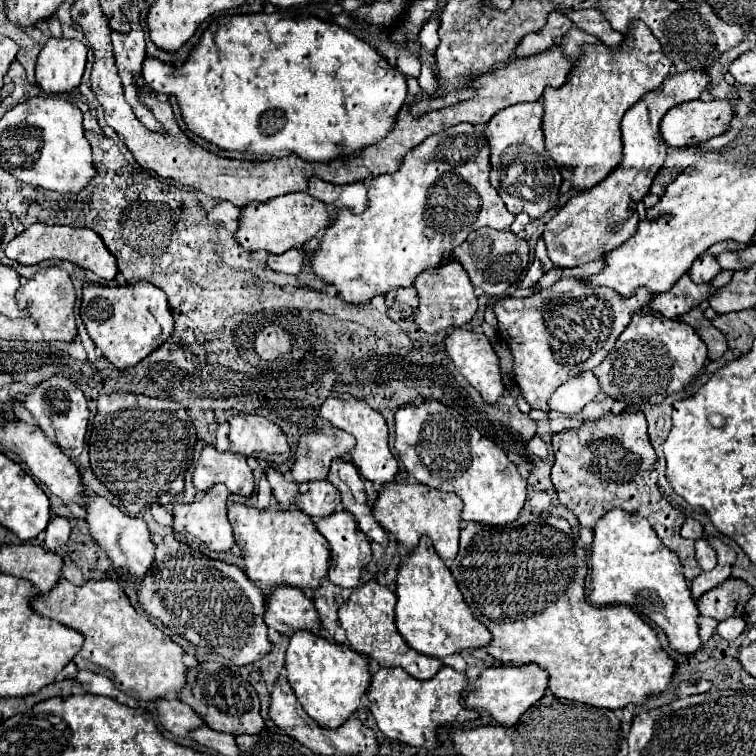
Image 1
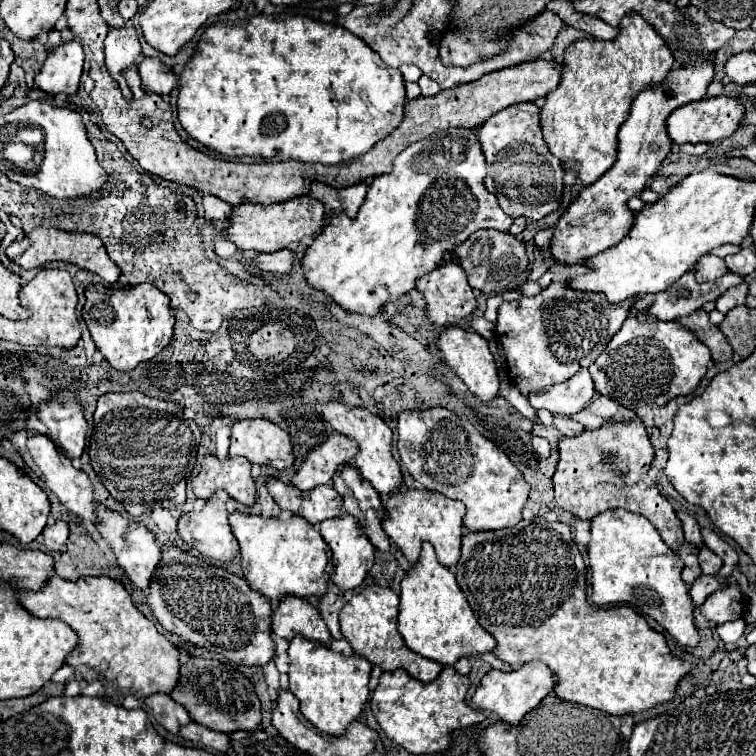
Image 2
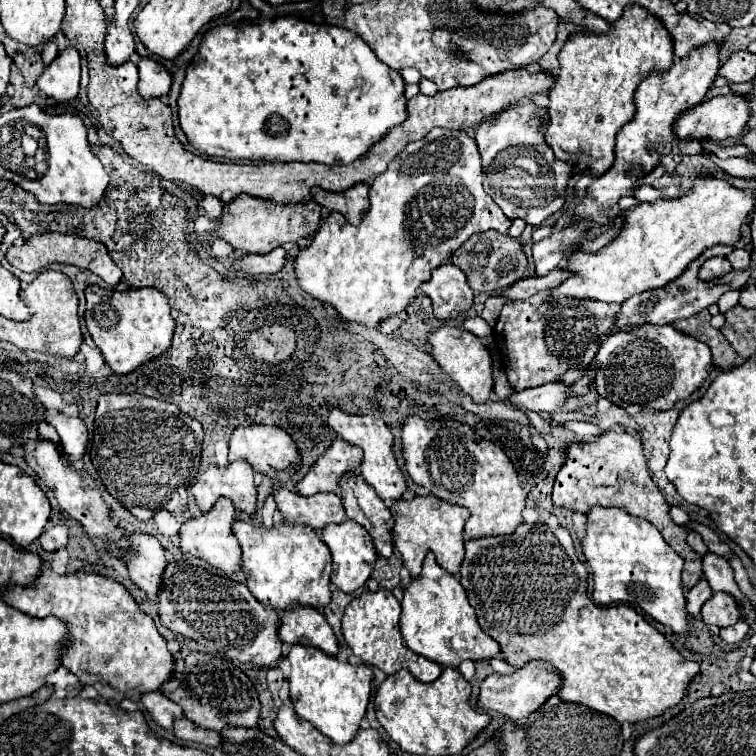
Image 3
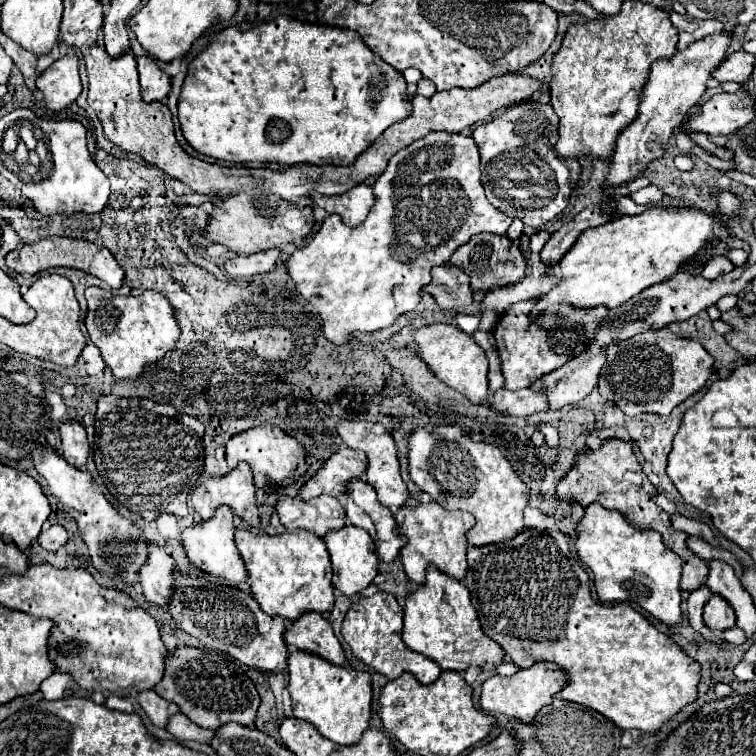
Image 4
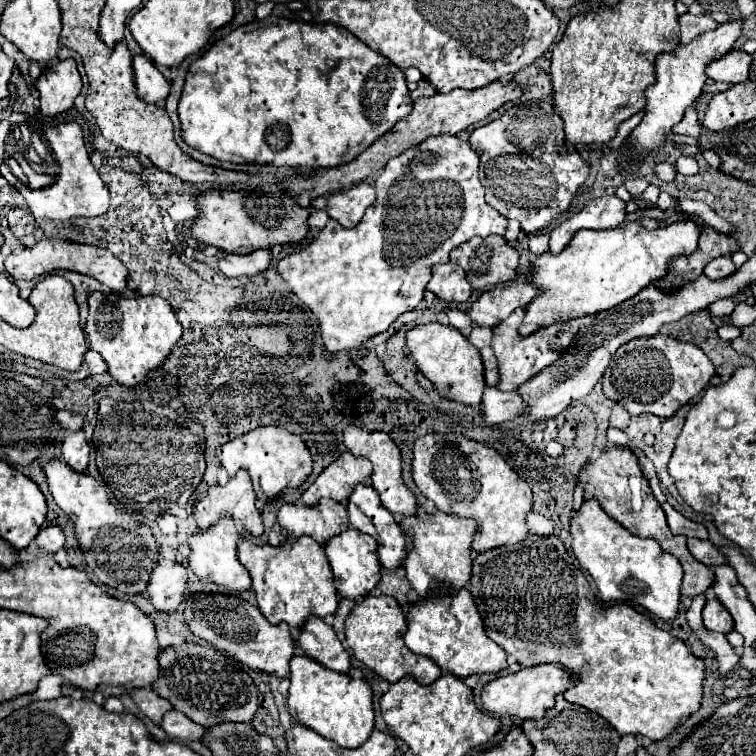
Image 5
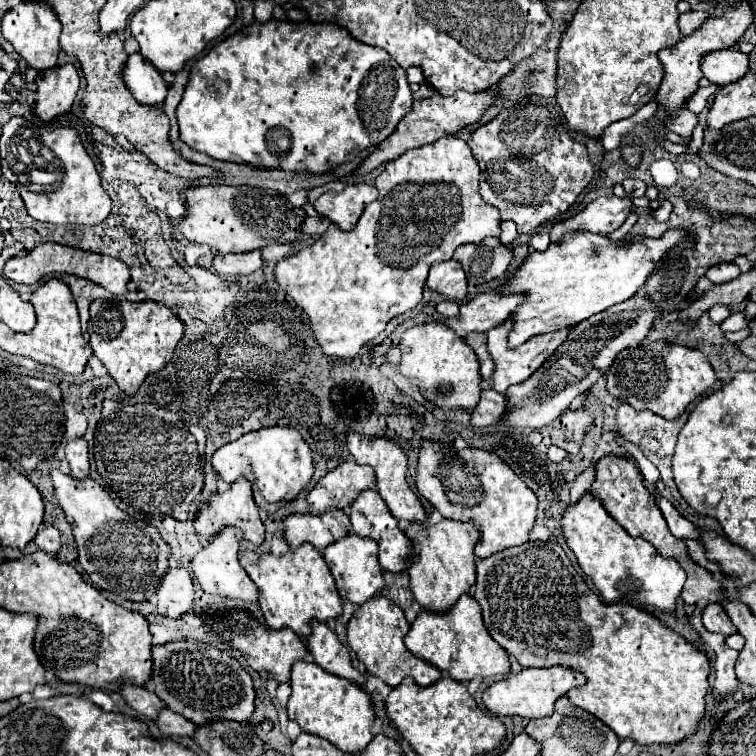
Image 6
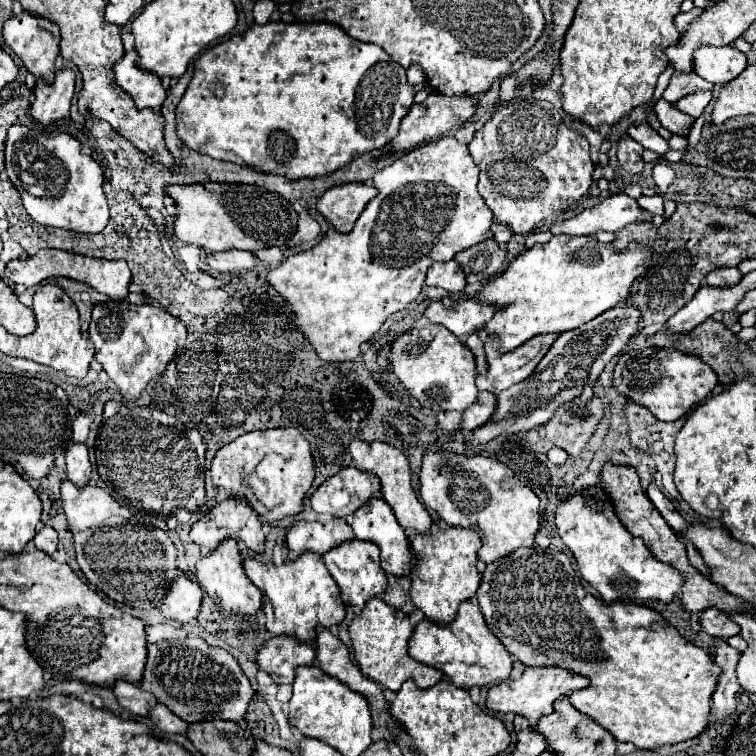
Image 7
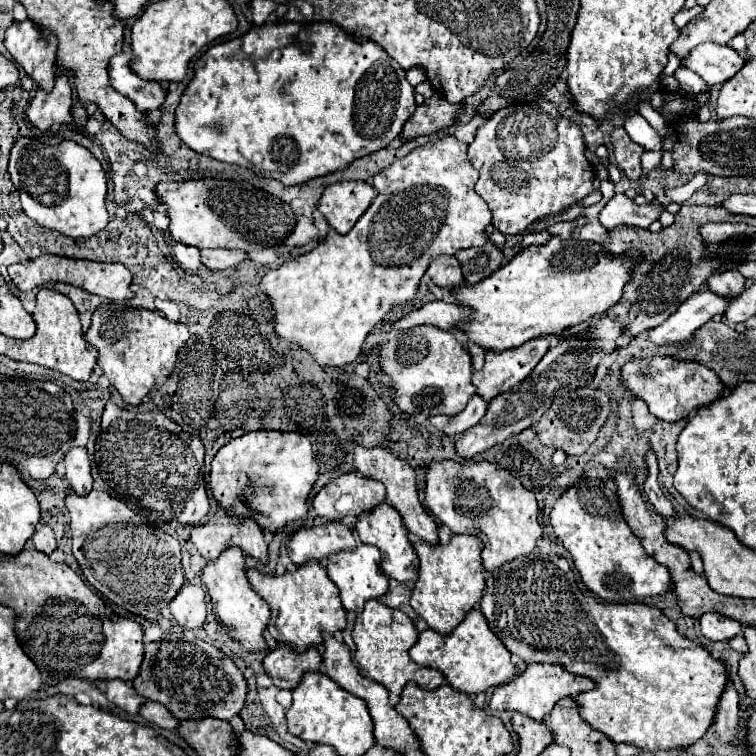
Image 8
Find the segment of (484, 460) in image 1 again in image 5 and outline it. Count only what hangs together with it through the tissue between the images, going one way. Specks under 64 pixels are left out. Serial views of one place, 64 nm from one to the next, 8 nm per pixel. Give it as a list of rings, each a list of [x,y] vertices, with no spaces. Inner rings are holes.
[[[432,432],[420,436],[414,442],[412,478],[420,492],[430,498],[438,510],[474,518],[478,522],[478,530],[472,540],[472,548],[476,552],[484,552],[500,544],[518,544],[528,534],[524,518],[532,508],[532,490],[494,448],[486,448],[460,432]]]

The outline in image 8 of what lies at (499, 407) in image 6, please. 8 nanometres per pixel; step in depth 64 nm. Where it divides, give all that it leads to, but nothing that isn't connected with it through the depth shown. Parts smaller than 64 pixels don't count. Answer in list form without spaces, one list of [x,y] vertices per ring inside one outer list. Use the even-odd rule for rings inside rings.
[[[474,396],[474,398],[468,402],[468,406],[466,406],[460,414],[456,414],[456,416],[452,418],[452,422],[444,428],[444,434],[448,434],[448,436],[458,436],[458,434],[462,434],[464,430],[476,426],[476,424],[484,418],[484,414],[486,414],[486,410],[488,410],[488,404],[490,404],[490,402],[484,400],[482,396]]]

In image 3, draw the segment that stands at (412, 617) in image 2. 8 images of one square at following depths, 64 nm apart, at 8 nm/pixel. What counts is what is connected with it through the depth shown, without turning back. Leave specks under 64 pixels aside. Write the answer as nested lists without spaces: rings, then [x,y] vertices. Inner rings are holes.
[[[428,552],[422,562],[420,576],[412,578],[404,588],[402,614],[400,614],[400,632],[406,646],[442,666],[458,668],[462,660],[490,660],[500,654],[500,648],[494,638],[482,632],[474,608],[470,606],[464,588],[458,578],[450,572],[444,572],[434,560],[434,554]]]

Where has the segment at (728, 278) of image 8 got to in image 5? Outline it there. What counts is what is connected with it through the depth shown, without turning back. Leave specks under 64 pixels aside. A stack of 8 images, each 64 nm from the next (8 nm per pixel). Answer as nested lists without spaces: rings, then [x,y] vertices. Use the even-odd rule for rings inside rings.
[[[720,256],[720,258],[714,258],[712,262],[708,262],[708,266],[704,268],[704,274],[712,280],[720,280],[724,276],[730,276],[734,270],[736,270],[734,262],[728,256]]]

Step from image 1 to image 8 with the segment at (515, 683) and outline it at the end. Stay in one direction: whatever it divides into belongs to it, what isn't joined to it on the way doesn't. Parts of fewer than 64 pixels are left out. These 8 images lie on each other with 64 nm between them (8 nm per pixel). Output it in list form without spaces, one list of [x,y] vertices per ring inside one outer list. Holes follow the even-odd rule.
[[[530,664],[524,674],[520,674],[518,678],[500,684],[494,688],[494,694],[490,698],[490,708],[492,710],[510,710],[510,712],[520,712],[526,714],[534,720],[542,720],[544,716],[548,716],[548,712],[552,712],[554,704],[564,698],[564,696],[576,696],[578,692],[586,692],[592,690],[594,682],[582,676],[576,676],[568,670],[564,670],[562,666],[554,666],[554,664]]]

